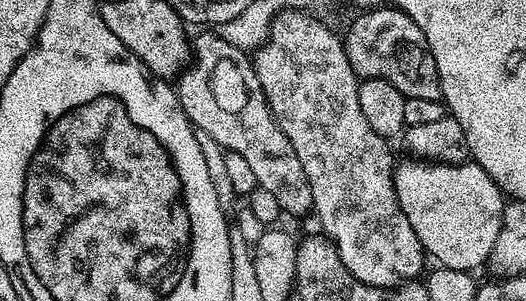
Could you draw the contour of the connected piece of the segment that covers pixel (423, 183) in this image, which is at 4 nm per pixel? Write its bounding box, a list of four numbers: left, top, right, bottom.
[395,157,505,273]

